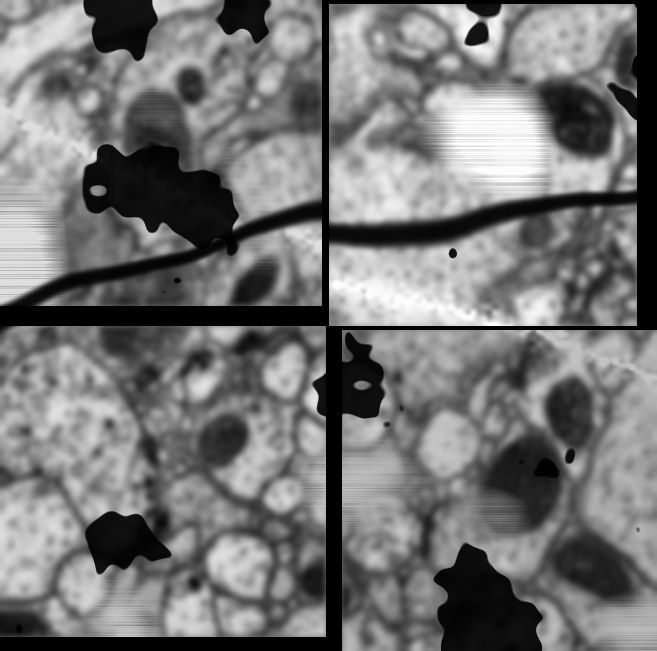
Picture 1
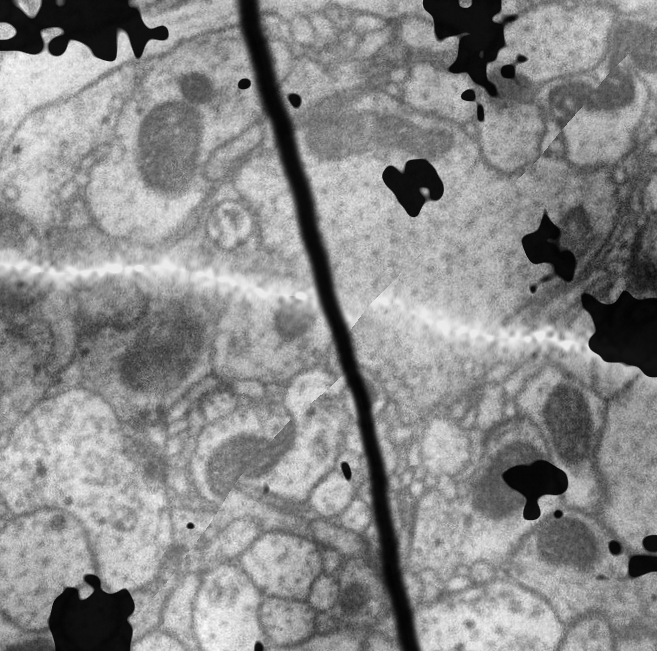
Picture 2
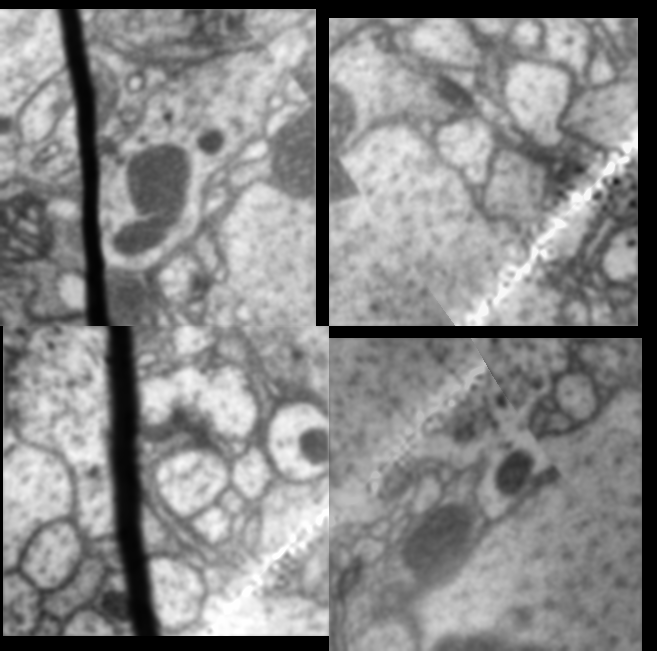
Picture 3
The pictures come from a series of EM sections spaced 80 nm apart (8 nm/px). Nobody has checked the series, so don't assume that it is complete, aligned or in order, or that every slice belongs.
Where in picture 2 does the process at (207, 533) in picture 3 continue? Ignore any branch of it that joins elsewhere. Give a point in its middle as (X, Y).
(337, 492)

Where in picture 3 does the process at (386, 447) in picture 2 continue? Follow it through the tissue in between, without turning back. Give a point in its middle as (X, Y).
(291, 512)

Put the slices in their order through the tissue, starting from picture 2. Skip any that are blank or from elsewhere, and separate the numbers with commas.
2, 1, 3

